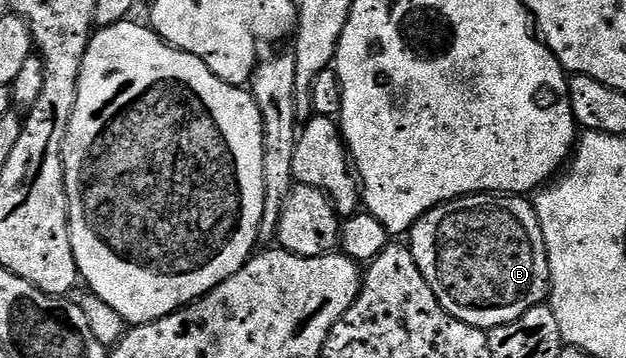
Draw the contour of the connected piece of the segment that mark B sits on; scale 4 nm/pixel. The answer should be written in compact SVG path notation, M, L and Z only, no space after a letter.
M474 193L447 201L426 213L411 228L409 248L413 259L417 259L417 267L421 267L421 275L425 275L425 283L433 287L439 306L450 317L461 319L461 323L490 331L505 323L513 323L513 319L521 319L525 311L548 300L551 271L545 235L535 214L535 206L526 196Z

